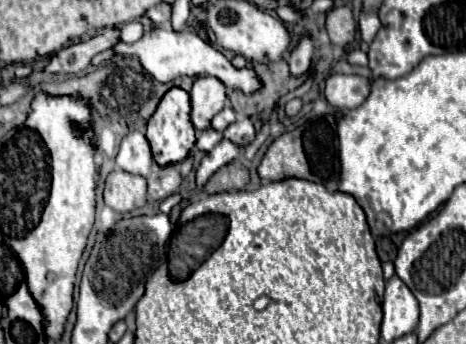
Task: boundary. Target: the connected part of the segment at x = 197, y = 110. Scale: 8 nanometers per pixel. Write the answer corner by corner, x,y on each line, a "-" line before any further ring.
211,76
197,78
189,92
191,96
191,122
195,130
205,130
211,126
211,120
217,112
221,112
227,96
225,86

